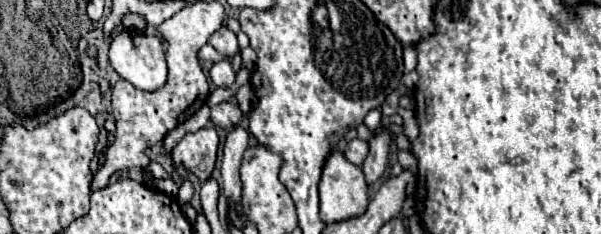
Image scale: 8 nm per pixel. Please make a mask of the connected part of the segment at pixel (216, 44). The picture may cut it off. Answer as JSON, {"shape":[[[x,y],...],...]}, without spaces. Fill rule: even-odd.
{"shape":[[[221,26],[221,28],[211,36],[209,44],[211,44],[217,52],[221,52],[221,54],[225,54],[225,56],[235,56],[235,52],[239,50],[239,46],[237,46],[237,36],[235,36],[235,32],[231,32],[227,26]]]}

